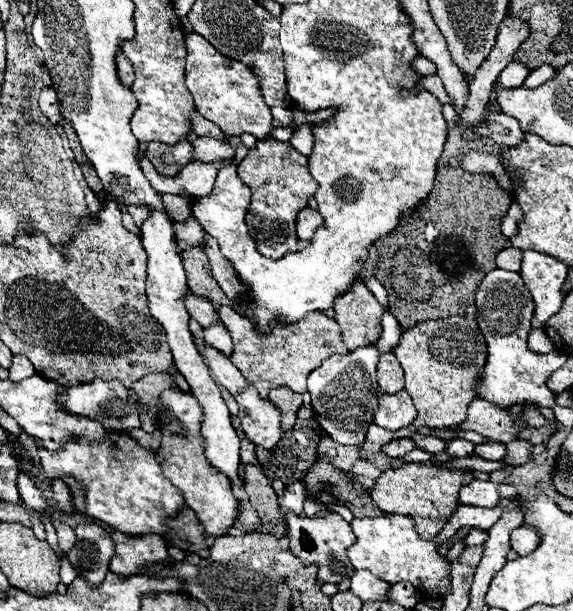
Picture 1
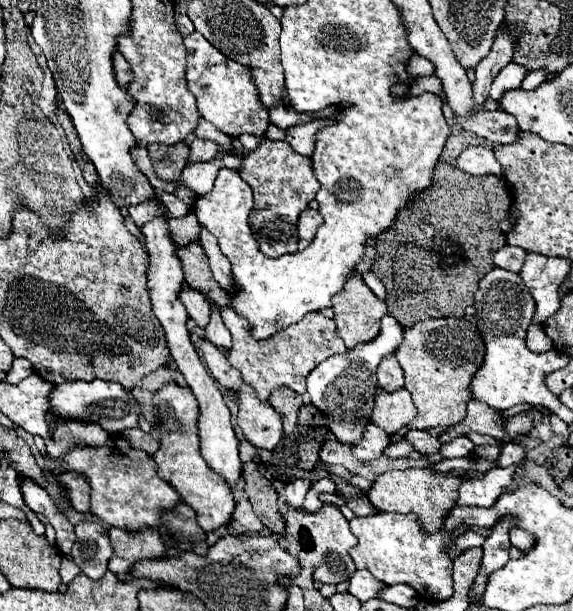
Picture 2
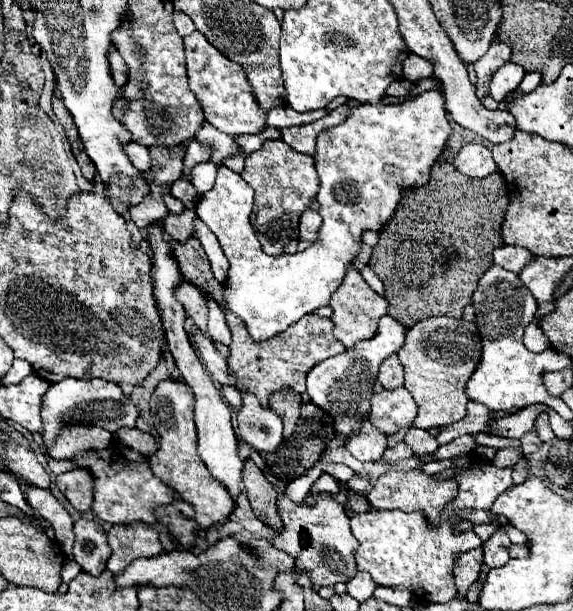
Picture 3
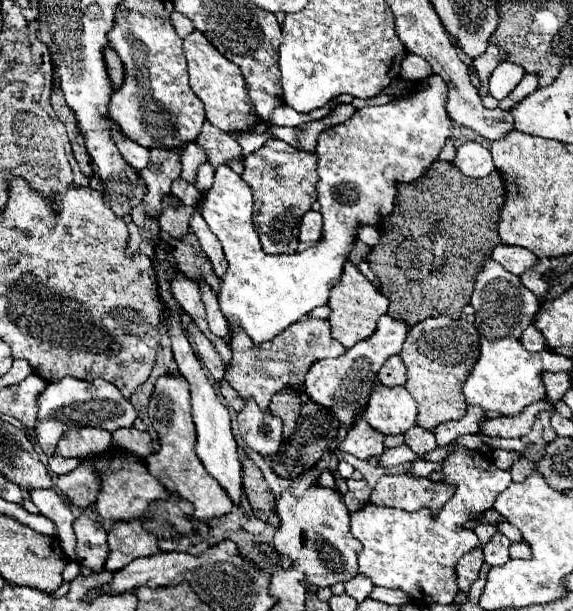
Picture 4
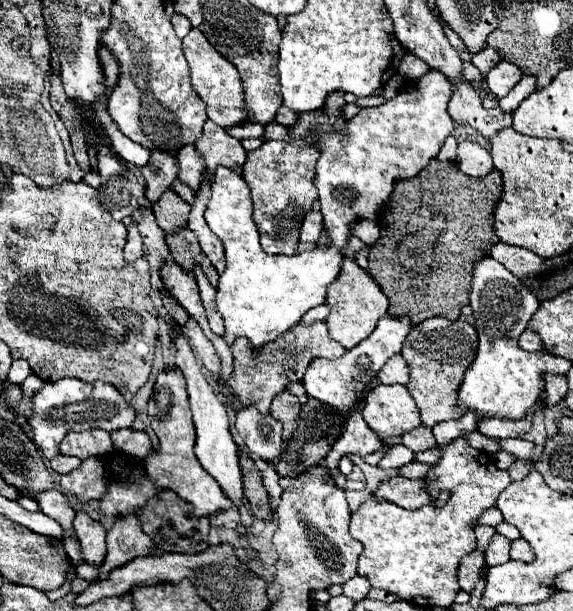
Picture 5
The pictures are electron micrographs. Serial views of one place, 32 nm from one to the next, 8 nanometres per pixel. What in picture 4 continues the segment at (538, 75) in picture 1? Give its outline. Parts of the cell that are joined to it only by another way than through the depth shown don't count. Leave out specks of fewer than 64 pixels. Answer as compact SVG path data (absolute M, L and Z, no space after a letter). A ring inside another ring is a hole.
M524 74L524 78L520 80L520 84L518 84L506 98L502 98L502 100L498 102L498 106L500 106L502 110L514 108L524 96L532 94L532 92L536 90L536 86L538 86L538 76L536 76L536 74Z

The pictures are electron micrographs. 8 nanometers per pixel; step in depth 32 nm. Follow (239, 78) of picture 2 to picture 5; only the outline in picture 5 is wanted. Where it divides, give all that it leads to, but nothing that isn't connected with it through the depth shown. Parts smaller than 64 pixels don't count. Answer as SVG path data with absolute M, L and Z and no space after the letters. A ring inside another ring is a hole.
M190 28L190 32L182 40L182 48L184 48L186 60L190 64L192 86L196 88L198 96L204 100L208 118L222 128L242 124L242 120L244 120L244 90L242 90L238 70L224 56L220 56L214 50L214 46L204 38L204 34L198 32L198 28Z

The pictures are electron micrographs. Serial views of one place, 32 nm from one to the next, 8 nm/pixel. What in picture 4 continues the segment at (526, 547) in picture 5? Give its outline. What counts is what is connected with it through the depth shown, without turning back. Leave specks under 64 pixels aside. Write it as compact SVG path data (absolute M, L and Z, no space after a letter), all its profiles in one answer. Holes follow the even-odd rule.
M514 542L510 546L510 558L532 558L530 548L526 542Z

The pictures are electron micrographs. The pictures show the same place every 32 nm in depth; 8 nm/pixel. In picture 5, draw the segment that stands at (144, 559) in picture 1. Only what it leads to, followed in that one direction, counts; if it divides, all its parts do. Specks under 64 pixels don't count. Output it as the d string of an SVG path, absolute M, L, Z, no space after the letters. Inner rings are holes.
M134 514L118 516L112 530L106 534L106 546L106 562L98 568L76 568L74 578L94 580L96 574L108 574L110 570L124 566L138 556L148 556L154 550L154 542L142 532L140 522Z

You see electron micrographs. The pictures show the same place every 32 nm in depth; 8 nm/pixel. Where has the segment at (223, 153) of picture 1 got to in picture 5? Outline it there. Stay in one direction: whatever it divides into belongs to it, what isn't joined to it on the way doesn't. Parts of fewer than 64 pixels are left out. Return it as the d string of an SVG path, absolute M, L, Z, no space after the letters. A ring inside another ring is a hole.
M184 146L182 150L178 150L176 162L180 166L178 180L184 182L186 186L190 186L192 190L198 190L200 188L200 172L204 170L204 162L202 162L200 154L196 152L196 148Z

